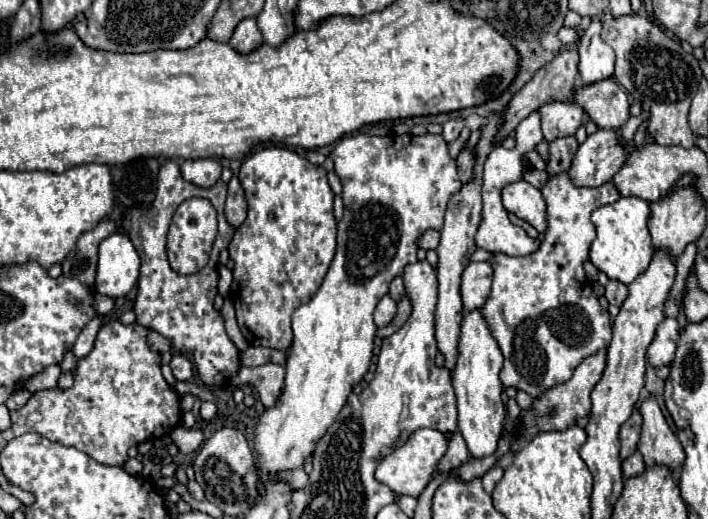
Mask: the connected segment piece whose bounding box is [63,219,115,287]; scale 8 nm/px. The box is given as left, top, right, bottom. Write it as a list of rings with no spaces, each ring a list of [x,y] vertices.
[[[105,219],[95,229],[83,233],[75,245],[75,251],[63,261],[63,275],[77,279],[89,287],[95,285],[95,265],[97,265],[97,247],[99,241],[115,233],[115,223]]]

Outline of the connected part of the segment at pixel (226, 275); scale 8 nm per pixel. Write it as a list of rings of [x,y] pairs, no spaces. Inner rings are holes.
[[[220,266],[220,268],[218,269],[218,273],[218,293],[224,298],[227,298],[233,280],[232,271],[225,266]]]

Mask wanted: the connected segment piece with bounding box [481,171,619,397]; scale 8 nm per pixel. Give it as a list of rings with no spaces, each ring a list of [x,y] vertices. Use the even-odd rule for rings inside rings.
[[[563,171],[559,175],[553,175],[547,185],[541,189],[543,197],[545,197],[545,203],[547,203],[547,221],[549,221],[549,229],[545,231],[545,237],[543,237],[543,245],[539,245],[537,251],[529,253],[529,255],[523,255],[523,257],[509,257],[509,255],[495,255],[495,259],[491,261],[491,267],[493,267],[493,289],[491,289],[491,295],[487,299],[487,303],[483,305],[481,313],[485,317],[485,323],[489,325],[491,329],[491,335],[495,337],[503,357],[505,357],[505,365],[501,369],[501,383],[503,387],[515,387],[515,389],[521,389],[525,393],[529,393],[531,397],[539,397],[545,389],[549,387],[555,387],[563,381],[567,381],[571,377],[571,373],[575,371],[575,367],[579,365],[579,361],[583,361],[585,357],[591,357],[595,355],[597,351],[605,349],[611,341],[611,319],[609,319],[609,313],[607,309],[603,309],[591,289],[591,285],[587,283],[587,277],[585,277],[585,271],[583,271],[583,263],[589,259],[589,247],[591,247],[591,241],[595,239],[595,225],[591,223],[591,213],[599,207],[599,205],[607,205],[611,201],[617,201],[619,199],[619,191],[615,189],[615,185],[609,181],[609,183],[603,183],[601,187],[577,187],[571,179],[569,179],[569,173]]]

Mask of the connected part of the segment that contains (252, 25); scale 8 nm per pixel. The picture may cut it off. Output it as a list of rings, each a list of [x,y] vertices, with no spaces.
[[[253,17],[243,19],[243,21],[237,25],[237,29],[235,29],[235,33],[233,33],[231,41],[229,41],[229,45],[231,45],[235,51],[239,51],[239,53],[251,53],[251,51],[255,51],[261,43],[263,43],[263,37],[261,37],[261,31],[259,31],[259,27],[257,27],[257,23],[255,23]]]

